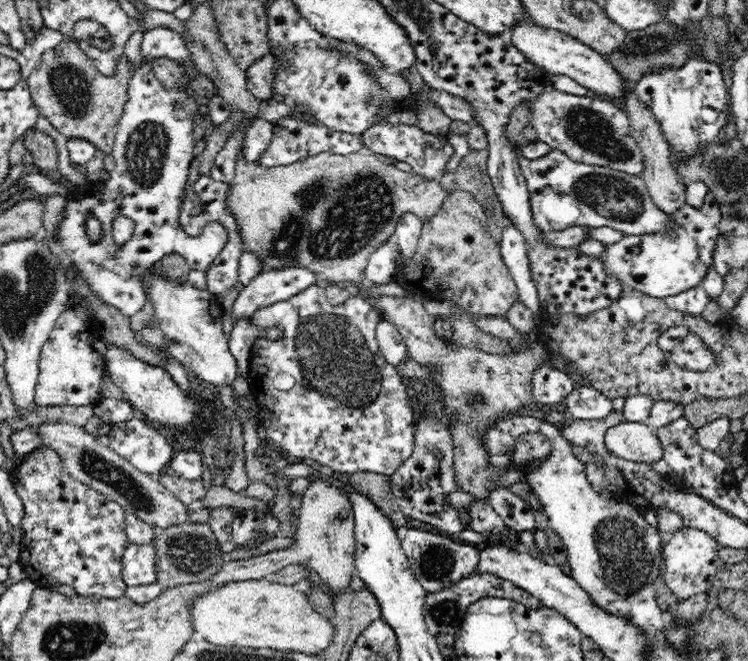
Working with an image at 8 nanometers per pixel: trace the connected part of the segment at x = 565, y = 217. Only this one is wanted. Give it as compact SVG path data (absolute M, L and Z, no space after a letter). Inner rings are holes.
M554 149L534 160L522 156L518 150L515 158L527 182L534 221L543 232L579 225L596 229L610 227L622 232L624 236L641 236L670 228L671 216L664 215L651 202L642 176L574 161L565 152Z

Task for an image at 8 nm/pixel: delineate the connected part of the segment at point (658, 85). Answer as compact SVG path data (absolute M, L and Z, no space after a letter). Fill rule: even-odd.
M690 58L685 66L666 68L658 74L642 75L631 87L639 104L646 106L654 118L658 119L670 158L677 166L712 146L714 138L718 136L722 126L726 126L730 117L731 109L728 104L728 92L722 80L722 71L719 66L707 62L706 59ZM704 108L716 110L716 122L708 123L702 119Z

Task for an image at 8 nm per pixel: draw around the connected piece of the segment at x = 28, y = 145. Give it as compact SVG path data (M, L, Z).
M34 128L31 135L24 137L24 146L32 154L33 167L46 175L58 175L58 151L51 138Z

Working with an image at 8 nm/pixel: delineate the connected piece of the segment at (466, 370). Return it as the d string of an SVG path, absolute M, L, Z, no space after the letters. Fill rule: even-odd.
M410 295L406 298L380 296L373 300L376 311L383 316L383 319L390 324L396 325L407 347L407 355L413 358L414 361L421 362L430 371L432 382L438 385L441 392L439 399L444 405L444 412L450 418L449 430L451 431L454 445L453 465L457 486L460 486L461 491L474 495L475 503L488 501L488 493L498 489L494 480L498 476L502 476L504 471L490 466L490 462L487 462L485 448L479 446L478 435L474 434L474 432L478 432L479 429L485 429L500 417L510 417L512 414L520 412L524 404L529 404L529 402L534 400L531 385L534 371L542 362L548 362L551 356L542 344L526 346L524 350L514 350L508 354L496 354L481 352L477 349L465 348L442 341L433 332L432 324L434 320L430 318L430 314L424 308L423 301L424 299L420 295Z

